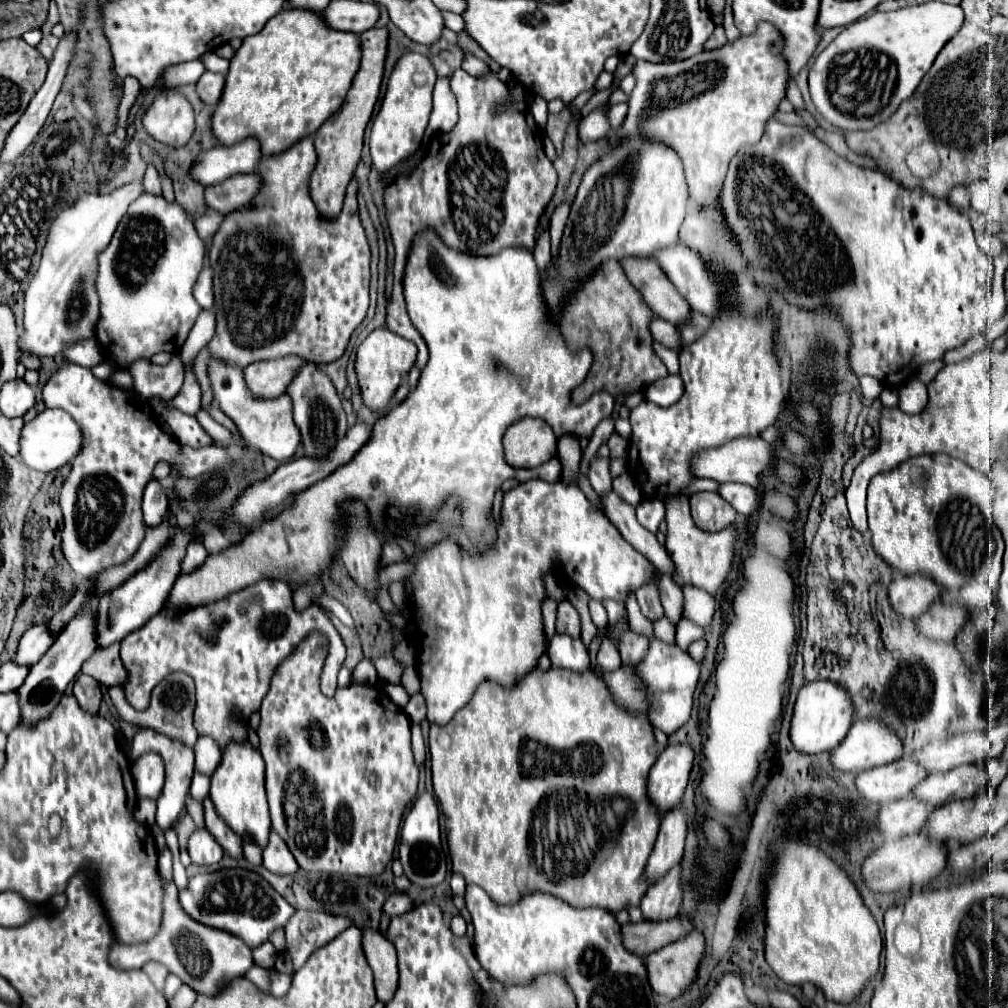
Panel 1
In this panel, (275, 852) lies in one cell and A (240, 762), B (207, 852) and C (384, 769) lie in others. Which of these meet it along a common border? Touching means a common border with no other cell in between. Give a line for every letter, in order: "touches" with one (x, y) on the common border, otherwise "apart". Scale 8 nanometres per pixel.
A: touches (267, 841)
B: apart
C: touches (288, 847)

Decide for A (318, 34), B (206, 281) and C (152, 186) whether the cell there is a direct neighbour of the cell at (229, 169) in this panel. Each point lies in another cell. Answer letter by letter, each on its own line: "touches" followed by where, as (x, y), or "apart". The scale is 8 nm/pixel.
A: touches (245, 139)
B: apart
C: apart

